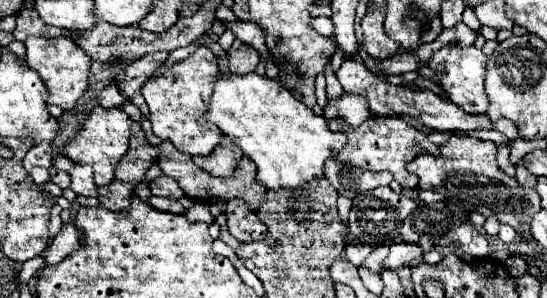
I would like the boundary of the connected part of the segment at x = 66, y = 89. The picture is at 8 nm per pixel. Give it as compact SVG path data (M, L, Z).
M28 38L26 42L26 64L36 70L42 78L42 82L48 88L48 104L58 104L62 110L72 110L76 102L82 98L82 94L88 88L88 76L90 76L90 64L92 58L70 38Z

